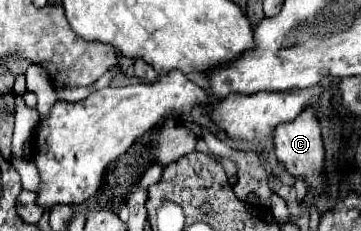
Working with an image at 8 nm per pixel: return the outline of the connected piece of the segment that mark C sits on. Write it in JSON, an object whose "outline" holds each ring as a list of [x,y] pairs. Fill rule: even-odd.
{"outline":[[[303,108],[303,112],[285,124],[279,124],[273,132],[273,144],[275,144],[275,154],[279,158],[279,162],[283,162],[287,166],[287,172],[297,176],[297,178],[307,178],[309,182],[309,192],[313,194],[321,194],[325,188],[323,182],[323,142],[321,142],[321,130],[319,130],[319,122],[313,114],[313,108]]]}

